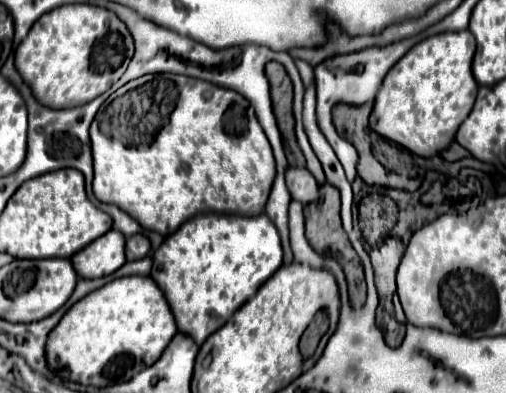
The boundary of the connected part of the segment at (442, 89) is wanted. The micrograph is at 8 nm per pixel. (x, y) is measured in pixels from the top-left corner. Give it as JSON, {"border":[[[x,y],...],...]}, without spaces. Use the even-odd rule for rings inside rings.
{"border":[[[469,31],[433,35],[407,51],[387,73],[383,85],[375,97],[375,111],[371,113],[371,127],[381,137],[409,149],[419,157],[433,157],[447,149],[455,141],[455,133],[463,119],[473,109],[477,97],[477,81],[471,73],[471,61],[475,55],[475,39]]]}

